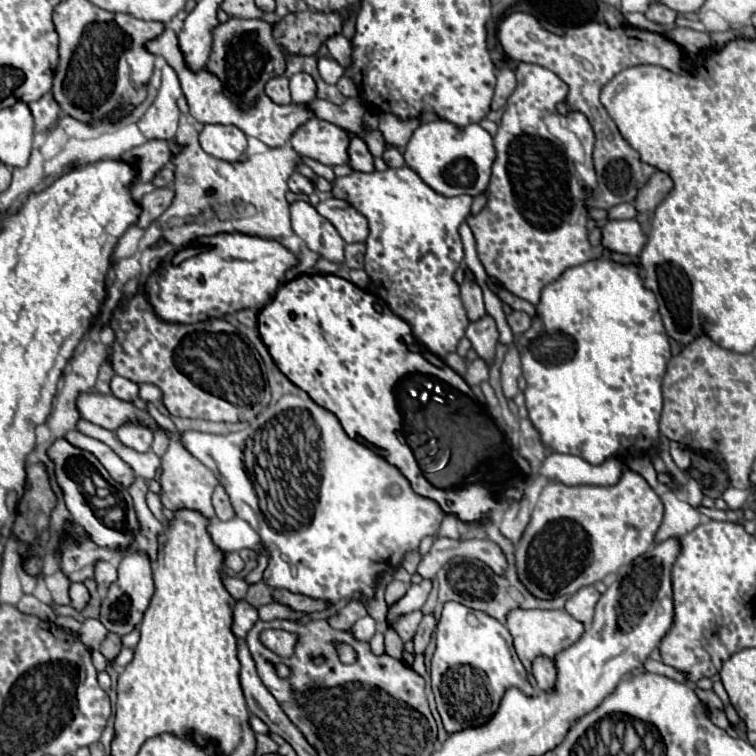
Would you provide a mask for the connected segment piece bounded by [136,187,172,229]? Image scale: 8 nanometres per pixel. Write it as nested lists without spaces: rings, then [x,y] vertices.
[[[164,187],[164,189],[154,189],[152,193],[140,197],[136,201],[142,209],[140,217],[138,217],[138,227],[146,229],[156,217],[160,217],[164,213],[164,209],[172,203],[172,189]]]

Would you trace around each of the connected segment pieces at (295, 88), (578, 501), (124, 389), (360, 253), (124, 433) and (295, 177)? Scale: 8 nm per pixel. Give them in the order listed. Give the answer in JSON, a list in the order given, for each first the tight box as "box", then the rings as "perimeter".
[{"box":[290,73,316,103],"perimeter":[[[296,73],[290,77],[290,93],[294,103],[310,103],[316,99],[316,83],[308,73]]]},{"box":[516,469,664,599],"perimeter":[[[624,469],[616,485],[598,487],[598,485],[564,485],[550,479],[542,489],[532,521],[528,523],[520,543],[516,545],[516,563],[518,577],[528,585],[528,591],[542,599],[552,599],[556,595],[572,595],[580,587],[602,581],[606,575],[616,573],[620,567],[632,563],[644,551],[654,545],[654,535],[664,517],[664,503],[660,495],[646,483],[646,479],[632,471]]]},{"box":[110,375,138,401],"perimeter":[[[114,375],[110,387],[112,387],[112,393],[114,393],[118,399],[122,399],[122,401],[132,401],[132,399],[138,397],[138,385],[132,383],[132,381],[126,379],[126,377]]]},{"box":[344,243,364,269],"perimeter":[[[364,243],[346,245],[344,253],[346,253],[344,265],[346,265],[348,269],[362,269],[362,265],[364,265]]]},{"box":[116,425,152,453],"perimeter":[[[124,425],[116,433],[118,433],[118,439],[126,447],[130,447],[138,453],[150,451],[150,445],[152,445],[152,431],[150,429],[144,429],[140,425]]]},{"box":[288,173,316,195],"perimeter":[[[292,173],[292,177],[288,179],[288,187],[294,193],[306,193],[306,195],[310,195],[310,193],[316,191],[316,183],[312,179],[304,177],[302,173]]]}]

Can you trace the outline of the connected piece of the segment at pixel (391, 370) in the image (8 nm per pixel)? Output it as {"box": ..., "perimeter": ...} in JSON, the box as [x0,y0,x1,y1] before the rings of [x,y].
{"box":[258,275,498,523],"perimeter":[[[302,275],[286,285],[282,285],[278,289],[276,297],[260,311],[258,329],[260,329],[262,341],[266,343],[272,359],[278,365],[278,369],[294,385],[304,389],[312,397],[312,401],[316,401],[318,405],[322,405],[324,409],[334,413],[338,417],[340,425],[344,427],[344,431],[348,433],[348,437],[366,441],[388,463],[398,467],[418,495],[434,499],[442,507],[444,513],[454,513],[454,515],[458,515],[460,521],[468,521],[468,523],[478,523],[482,517],[488,517],[496,509],[498,501],[494,497],[488,497],[488,489],[484,489],[484,485],[480,485],[480,481],[476,481],[476,485],[468,485],[468,489],[460,489],[460,493],[456,493],[456,489],[452,489],[452,493],[448,493],[448,489],[436,489],[422,477],[422,471],[414,459],[414,453],[402,437],[404,419],[398,409],[396,391],[394,391],[398,381],[402,381],[404,377],[408,377],[412,373],[444,375],[446,379],[454,379],[454,381],[450,381],[450,385],[454,389],[460,391],[464,387],[466,395],[472,395],[472,389],[456,371],[446,367],[434,353],[430,353],[412,335],[410,325],[404,319],[400,319],[398,315],[394,315],[390,311],[390,307],[380,297],[374,297],[374,295],[362,291],[360,287],[356,287],[354,283],[350,283],[338,275],[312,275],[312,277]]]}

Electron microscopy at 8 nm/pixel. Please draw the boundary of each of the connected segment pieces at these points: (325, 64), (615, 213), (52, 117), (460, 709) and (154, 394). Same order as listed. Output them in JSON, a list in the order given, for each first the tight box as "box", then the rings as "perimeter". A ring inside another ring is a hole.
[{"box":[318,59,344,83],"perimeter":[[[320,59],[318,61],[318,71],[326,83],[338,83],[338,79],[344,75],[344,69],[334,61],[334,59]]]},{"box":[608,203,636,221],"perimeter":[[[620,203],[612,209],[608,209],[608,219],[616,221],[616,219],[634,219],[636,217],[636,209],[632,203]]]},{"box":[28,93,60,133],"perimeter":[[[46,93],[44,97],[40,97],[40,101],[34,101],[32,105],[28,105],[36,123],[36,133],[46,133],[52,127],[56,127],[58,119],[60,119],[60,107],[56,105],[56,101],[52,101],[52,95]]]},{"box":[430,601,534,733],"perimeter":[[[456,601],[444,603],[436,625],[436,651],[430,673],[436,707],[448,733],[488,721],[488,717],[492,717],[492,713],[498,709],[502,693],[508,687],[518,687],[526,695],[534,693],[526,679],[526,669],[512,646],[510,632],[498,619]],[[468,615],[474,615],[478,623],[472,625]]]},{"box":[140,383,160,403],"perimeter":[[[142,383],[140,385],[140,399],[142,401],[150,401],[150,403],[160,403],[160,389],[156,389],[150,383]]]}]

